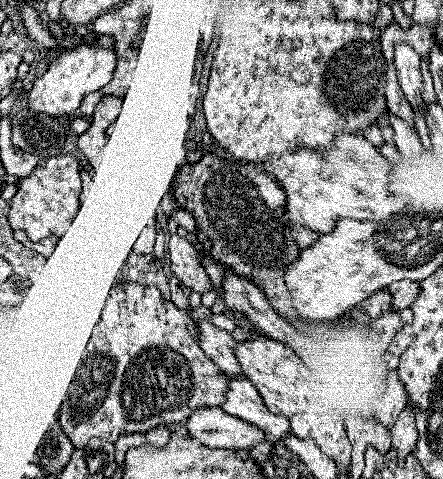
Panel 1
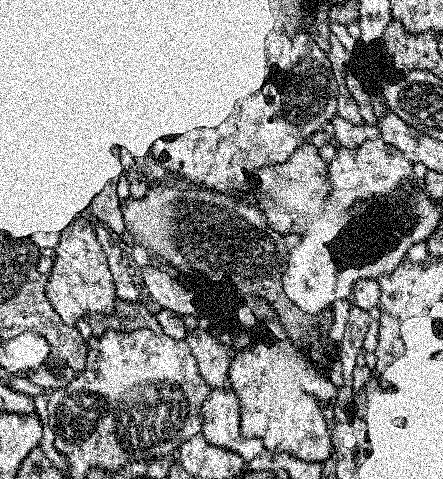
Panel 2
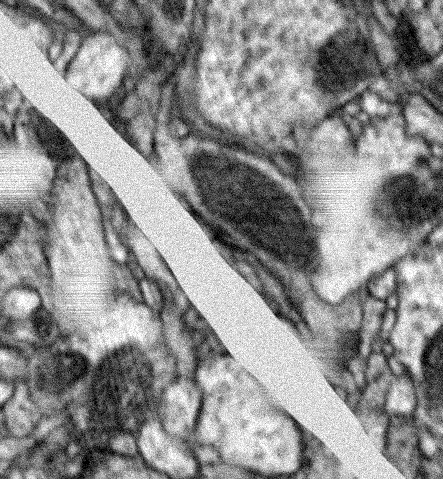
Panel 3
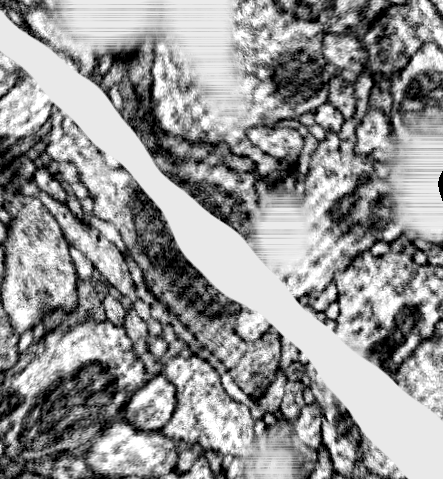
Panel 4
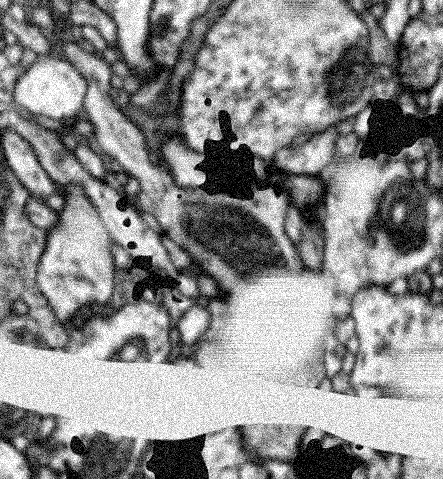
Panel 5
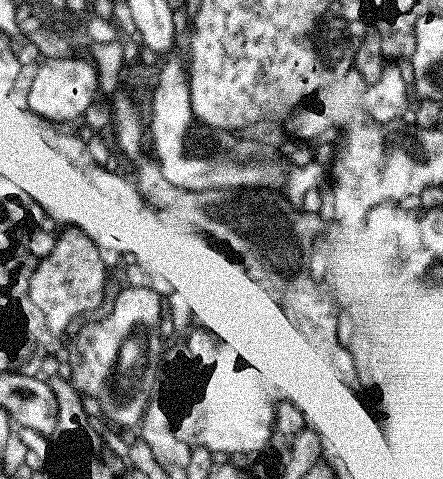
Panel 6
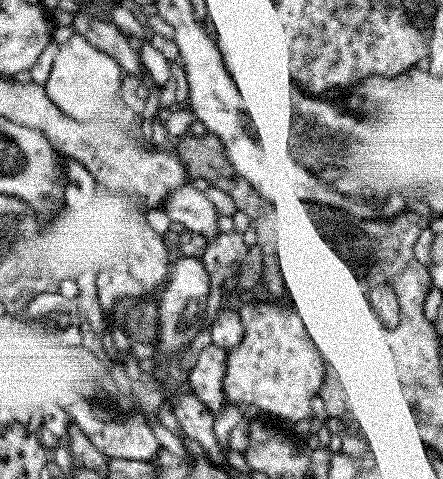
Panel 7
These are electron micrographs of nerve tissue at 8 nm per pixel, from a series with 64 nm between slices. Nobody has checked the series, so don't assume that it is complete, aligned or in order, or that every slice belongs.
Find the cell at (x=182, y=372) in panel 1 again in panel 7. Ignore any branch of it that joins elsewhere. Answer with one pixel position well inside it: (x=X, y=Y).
(x=185, y=303)

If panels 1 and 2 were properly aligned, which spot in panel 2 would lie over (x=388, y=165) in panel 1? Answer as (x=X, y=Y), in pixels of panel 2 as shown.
(x=328, y=160)

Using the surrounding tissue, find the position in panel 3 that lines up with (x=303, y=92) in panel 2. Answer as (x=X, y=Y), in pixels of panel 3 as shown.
(x=334, y=70)

